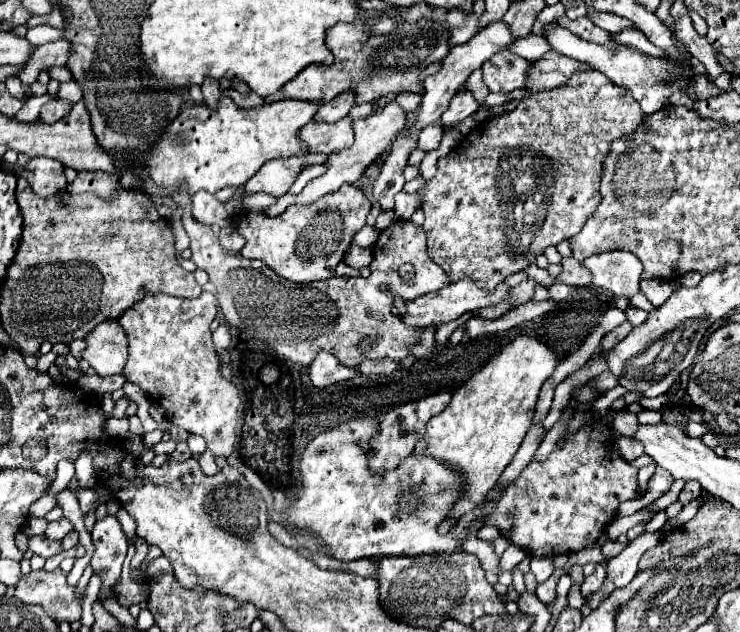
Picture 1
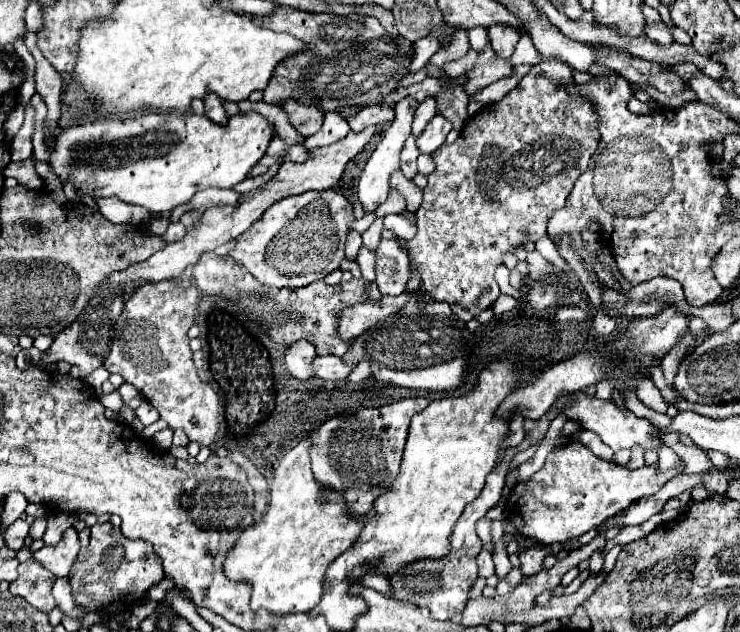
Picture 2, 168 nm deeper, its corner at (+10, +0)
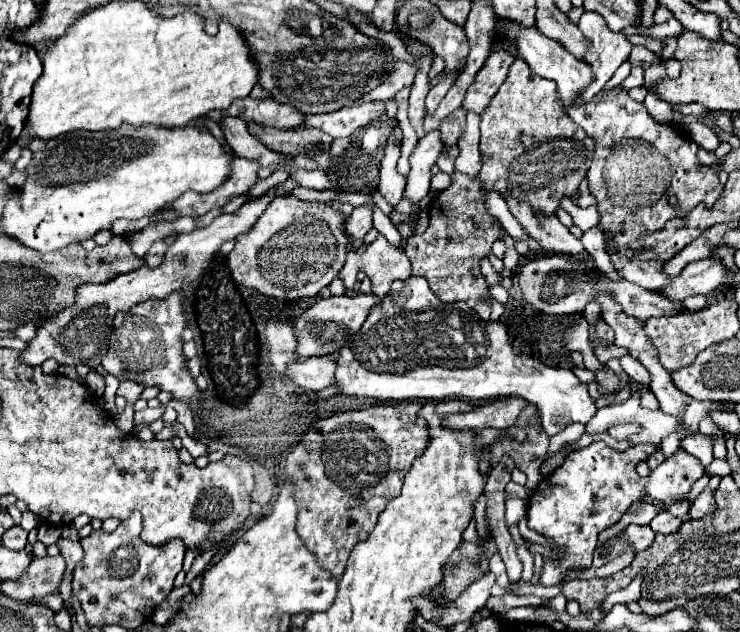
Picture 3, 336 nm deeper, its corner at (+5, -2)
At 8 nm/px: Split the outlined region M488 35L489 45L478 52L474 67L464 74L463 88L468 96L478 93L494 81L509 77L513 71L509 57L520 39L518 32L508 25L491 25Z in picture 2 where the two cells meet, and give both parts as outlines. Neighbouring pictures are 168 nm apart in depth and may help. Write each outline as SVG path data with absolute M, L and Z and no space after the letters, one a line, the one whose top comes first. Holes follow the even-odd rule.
M491 25L488 28L488 35L489 44L497 57L509 60L509 57L514 53L518 39L520 39L518 32L515 32L515 29L511 29L508 25Z
M486 45L478 52L478 59L470 71L466 71L463 88L468 96L478 93L490 83L509 77L513 71L510 60L502 60L492 50L492 46Z

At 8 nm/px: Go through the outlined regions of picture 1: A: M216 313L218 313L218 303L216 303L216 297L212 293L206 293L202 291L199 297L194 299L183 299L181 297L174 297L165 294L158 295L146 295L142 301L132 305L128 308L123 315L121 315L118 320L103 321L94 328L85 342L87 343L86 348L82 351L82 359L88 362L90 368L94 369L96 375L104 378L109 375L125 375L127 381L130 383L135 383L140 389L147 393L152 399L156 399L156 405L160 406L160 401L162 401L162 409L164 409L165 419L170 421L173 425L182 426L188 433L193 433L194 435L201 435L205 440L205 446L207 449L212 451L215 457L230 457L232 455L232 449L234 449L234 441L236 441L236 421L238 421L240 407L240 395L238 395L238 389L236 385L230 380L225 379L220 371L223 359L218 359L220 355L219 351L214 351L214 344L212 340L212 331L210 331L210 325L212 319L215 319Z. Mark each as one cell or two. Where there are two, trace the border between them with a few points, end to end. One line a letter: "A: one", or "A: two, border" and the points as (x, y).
A: two, border (118, 320), (117, 322), (125, 333), (128, 342), (127, 360), (123, 367), (125, 374)

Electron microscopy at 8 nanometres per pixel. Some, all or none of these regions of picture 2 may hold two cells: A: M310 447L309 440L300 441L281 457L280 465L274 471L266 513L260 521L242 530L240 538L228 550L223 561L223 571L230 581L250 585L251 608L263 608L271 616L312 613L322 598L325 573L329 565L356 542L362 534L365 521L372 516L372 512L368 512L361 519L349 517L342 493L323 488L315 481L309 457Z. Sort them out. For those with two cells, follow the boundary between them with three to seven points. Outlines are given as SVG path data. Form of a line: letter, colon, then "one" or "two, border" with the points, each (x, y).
A: one

